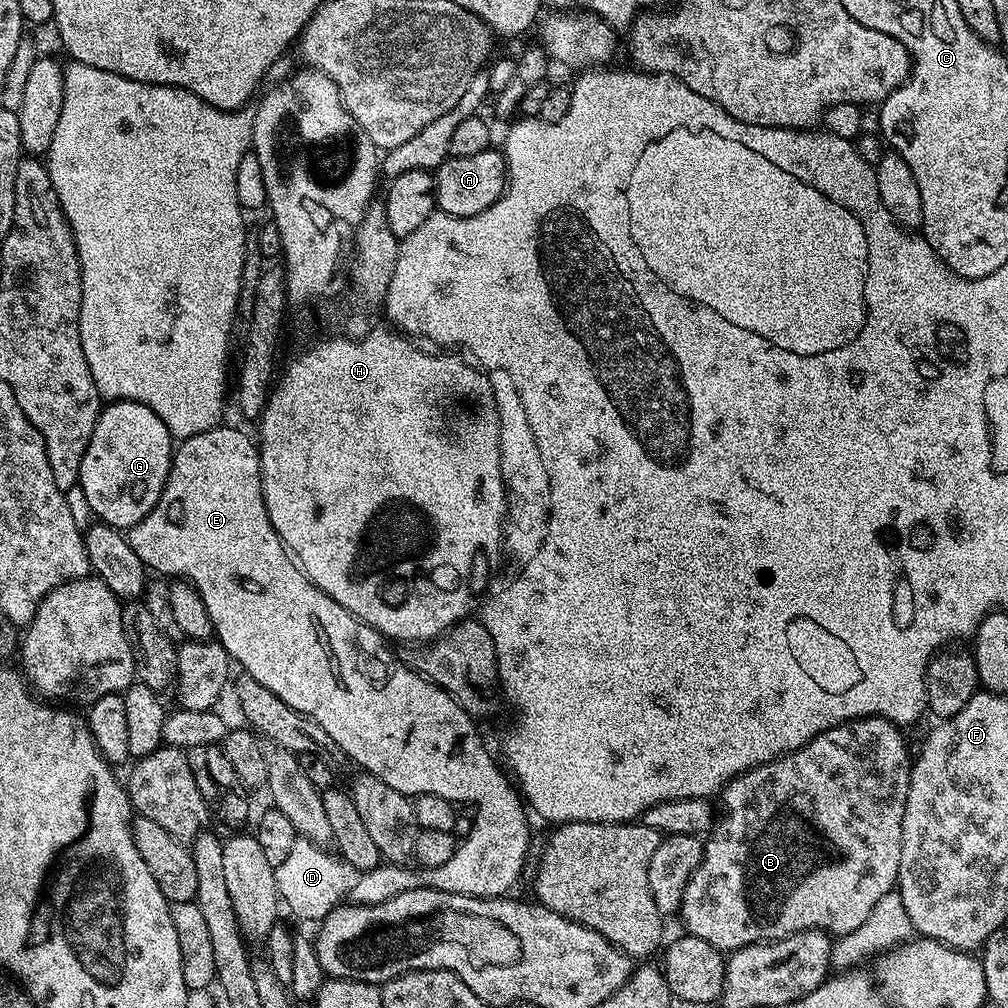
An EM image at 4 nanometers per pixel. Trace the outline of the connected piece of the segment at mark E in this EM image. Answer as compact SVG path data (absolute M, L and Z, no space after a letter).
M217 426L202 434L185 435L175 445L165 488L162 490L157 504L141 521L127 529L126 535L130 546L134 546L134 554L138 554L138 558L142 558L145 569L164 578L179 578L181 581L191 584L202 598L202 602L206 606L206 614L210 614L215 639L228 652L230 660L237 665L240 663L245 668L243 671L247 675L254 677L262 686L266 686L266 690L270 690L270 694L276 694L282 702L286 702L286 706L290 706L301 716L309 716L311 720L318 722L318 726L322 726L322 730L326 730L326 734L330 734L330 738L334 738L337 749L341 753L345 752L357 764L357 769L369 772L374 778L386 782L386 786L394 786L394 790L398 790L403 796L409 798L415 798L422 794L438 794L438 798L446 798L457 806L473 804L476 807L476 812L474 811L472 816L471 830L453 847L451 858L442 862L442 866L415 870L416 872L394 870L388 876L376 876L376 884L413 884L416 888L433 888L446 894L462 894L470 898L490 898L511 893L508 891L515 886L516 879L519 878L520 871L524 868L524 859L528 856L529 813L526 811L525 801L522 799L517 785L510 779L509 773L503 767L500 769L496 765L495 758L488 753L488 748L484 745L479 730L476 729L477 721L469 716L468 712L450 693L439 688L428 677L421 676L415 667L408 665L407 668L392 653L393 645L385 637L381 636L379 632L375 632L370 625L361 622L354 614L350 614L350 610L338 606L338 602L334 602L334 598L330 598L322 590L318 590L318 586L311 584L307 576L301 572L300 565L296 563L284 543L278 538L274 526L270 526L270 514L266 514L266 502L260 481L260 449L257 441L253 437L251 440L240 428L224 427Z

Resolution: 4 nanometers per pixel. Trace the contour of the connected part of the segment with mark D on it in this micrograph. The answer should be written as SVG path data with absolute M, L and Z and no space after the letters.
M297 838L290 849L290 855L284 859L282 866L276 868L277 897L282 901L283 907L289 908L300 920L323 920L348 895L350 869L339 855L329 852L321 845Z

